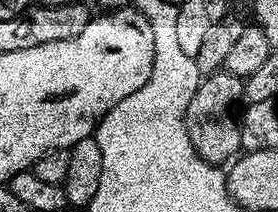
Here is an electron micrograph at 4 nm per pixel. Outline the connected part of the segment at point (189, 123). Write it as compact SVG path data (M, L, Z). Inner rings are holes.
M221 68L214 74L201 77L198 92L194 92L194 100L190 100L186 108L184 127L188 133L187 142L194 144L194 152L212 166L231 163L241 153L238 107L244 97L245 79Z

